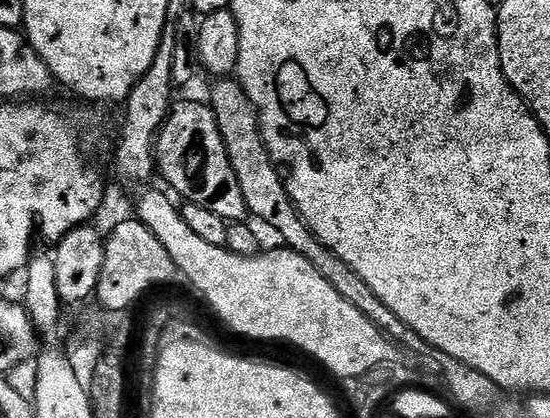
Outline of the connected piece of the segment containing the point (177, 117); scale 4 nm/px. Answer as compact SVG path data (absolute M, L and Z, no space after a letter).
M186 100L183 104L175 103L171 107L170 115L158 131L156 168L160 176L183 196L183 201L196 206L208 206L212 214L220 214L220 218L228 222L247 219L244 190L240 190L236 170L232 170L226 143L209 103Z

